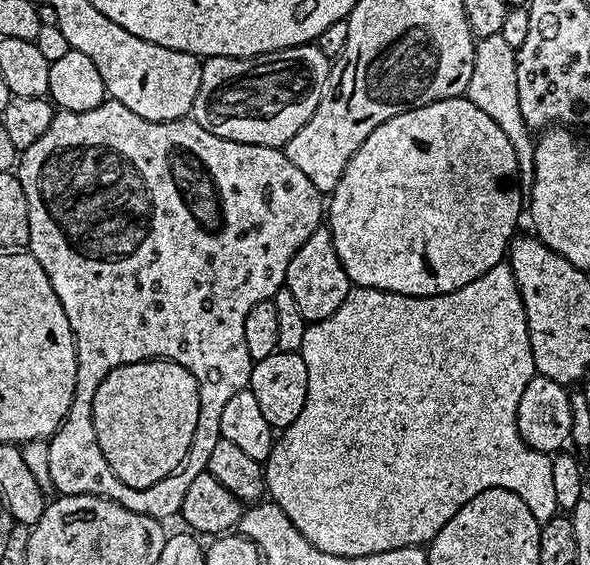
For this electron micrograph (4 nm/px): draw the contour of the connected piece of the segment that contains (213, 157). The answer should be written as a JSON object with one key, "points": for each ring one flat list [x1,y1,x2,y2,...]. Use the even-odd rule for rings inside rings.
{"points":[[105,98,102,105,94,109,86,109,82,113,57,110,50,121,50,129,23,151,18,159,18,174,22,181,22,193,26,193,26,205,30,209,30,237,27,250,42,265,46,277,50,277,50,285,54,285,54,293,58,293,58,301,62,301,62,309,66,309,66,321,70,321,70,329,76,342,76,388,74,399,70,401,70,409,61,421,59,429,47,440,50,453,50,481,54,481,60,495,100,495,103,499,113,499,126,509,134,509,134,513,142,513,146,517,154,517,161,521,179,516,180,506,186,497,190,481,198,477,198,473,208,470,210,453,214,453,214,445,218,445,222,412,234,397,234,393,245,390,250,381,254,360,246,349,246,313,267,299,275,300,276,295,284,287,286,269,290,269,290,257,302,249,306,237,314,233,322,225,326,215,326,199,298,169,290,162,279,147,263,147,253,143,239,143,218,137,202,125,198,125,191,117,174,121,146,121,146,117,138,117,138,113,126,109,114,98],[169,359,185,366,197,381,198,397,201,409,198,413,197,429,194,431,192,444,185,459,168,476,157,484,146,489,132,489,111,471,106,458,99,449,98,438,92,428,92,402,98,385,112,369,140,360]]}

